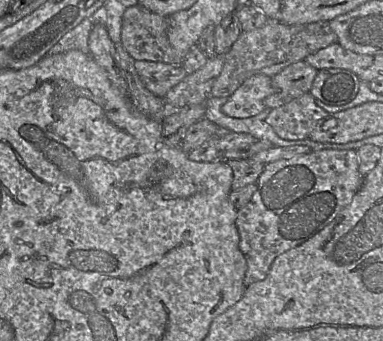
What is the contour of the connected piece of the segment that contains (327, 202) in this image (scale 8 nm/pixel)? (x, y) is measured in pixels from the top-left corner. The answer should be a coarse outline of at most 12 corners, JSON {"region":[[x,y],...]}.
{"region":[[357,150],[264,165],[237,211],[245,287],[352,201]]}

